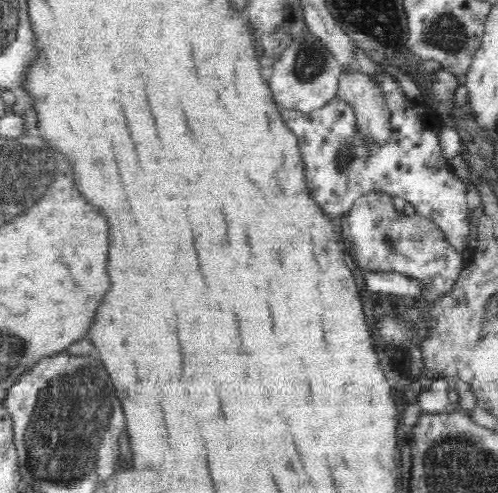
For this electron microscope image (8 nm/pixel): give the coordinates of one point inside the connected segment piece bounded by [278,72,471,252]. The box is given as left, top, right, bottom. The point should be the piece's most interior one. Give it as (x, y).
(410, 165)

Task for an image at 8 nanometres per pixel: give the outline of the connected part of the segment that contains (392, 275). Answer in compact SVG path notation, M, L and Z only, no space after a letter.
M399 272L364 273L366 288L372 293L390 294L397 296L398 299L410 301L421 292L421 286L416 283L416 280L408 279Z

